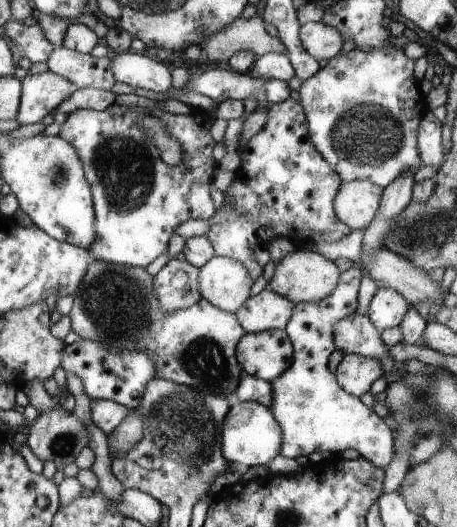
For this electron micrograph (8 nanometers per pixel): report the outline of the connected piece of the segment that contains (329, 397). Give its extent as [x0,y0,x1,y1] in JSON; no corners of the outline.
[269,265,395,469]

